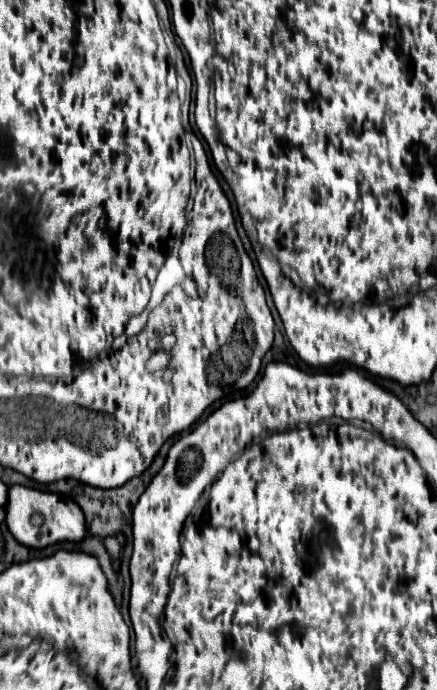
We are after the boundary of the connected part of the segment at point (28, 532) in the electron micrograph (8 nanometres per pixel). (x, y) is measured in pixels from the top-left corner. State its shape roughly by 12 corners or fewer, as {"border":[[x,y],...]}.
{"border":[[10,486],[6,526],[26,548],[86,536],[68,496]]}

